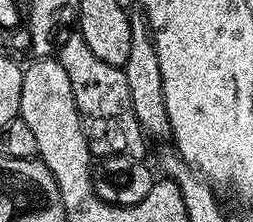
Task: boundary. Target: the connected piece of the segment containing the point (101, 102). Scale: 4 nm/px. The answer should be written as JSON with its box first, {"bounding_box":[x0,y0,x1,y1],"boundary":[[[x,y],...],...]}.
{"bounding_box":[55,31,147,163],"boundary":[[[73,31],[73,34],[66,39],[55,53],[55,60],[67,71],[67,79],[71,79],[71,95],[75,99],[75,107],[81,116],[81,130],[85,132],[85,138],[89,141],[90,154],[101,157],[130,157],[128,160],[133,163],[140,162],[145,153],[145,141],[147,134],[141,128],[139,119],[135,119],[135,107],[131,103],[131,90],[127,88],[127,75],[120,65],[103,63],[87,47],[87,39],[81,37],[80,32]]]}

